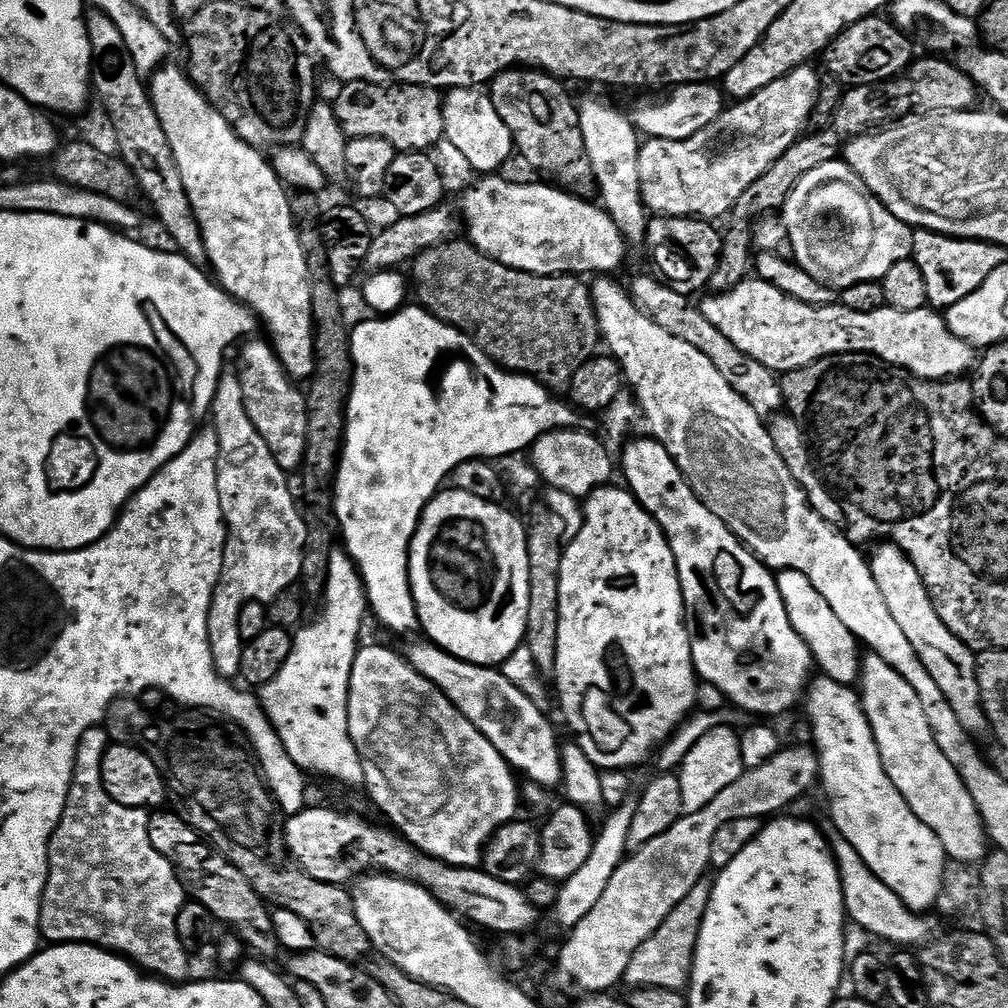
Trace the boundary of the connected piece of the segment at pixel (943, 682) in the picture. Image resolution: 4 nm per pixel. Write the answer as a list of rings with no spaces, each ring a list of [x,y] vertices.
[[[891,542],[881,543],[877,548],[880,549],[870,556],[872,577],[874,582],[878,582],[878,590],[882,590],[882,598],[886,598],[886,606],[890,606],[890,614],[894,614],[894,622],[898,622],[898,627],[906,634],[910,646],[914,646],[914,654],[922,658],[922,666],[926,666],[930,678],[938,682],[938,690],[946,694],[946,702],[950,702],[958,722],[962,722],[969,734],[985,731],[988,728],[988,715],[980,701],[980,687],[976,677],[977,653],[964,645],[948,629],[946,622],[942,622],[908,555]]]

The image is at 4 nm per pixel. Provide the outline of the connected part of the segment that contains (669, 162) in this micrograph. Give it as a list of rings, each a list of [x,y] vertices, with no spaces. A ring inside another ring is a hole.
[[[812,66],[790,70],[790,74],[778,78],[778,82],[770,82],[770,86],[758,90],[758,94],[725,107],[724,113],[714,122],[710,122],[710,126],[706,126],[706,130],[698,130],[698,134],[694,134],[685,140],[647,139],[641,145],[639,152],[641,196],[647,211],[657,216],[690,216],[709,222],[719,221],[719,216],[727,217],[731,213],[733,206],[738,202],[738,198],[742,198],[742,194],[746,194],[746,190],[750,190],[750,186],[754,186],[754,182],[758,182],[758,178],[762,178],[762,174],[766,174],[766,170],[770,170],[770,166],[774,166],[774,162],[778,162],[778,158],[782,158],[782,154],[786,154],[786,150],[790,150],[790,146],[794,146],[794,142],[809,131],[808,123],[812,120],[812,111],[815,110],[816,103],[820,100],[821,73],[817,72],[812,69]],[[724,134],[730,136],[730,150],[724,144],[724,140],[728,140],[728,138],[724,138]]]

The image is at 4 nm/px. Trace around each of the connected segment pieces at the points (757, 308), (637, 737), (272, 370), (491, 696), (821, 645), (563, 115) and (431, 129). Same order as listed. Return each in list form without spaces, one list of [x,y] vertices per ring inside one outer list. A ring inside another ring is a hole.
[[[749,278],[728,292],[712,292],[704,301],[699,301],[699,310],[708,316],[715,329],[720,330],[743,354],[766,366],[772,373],[793,372],[810,362],[827,356],[840,356],[844,352],[863,352],[885,360],[896,368],[904,368],[923,380],[955,380],[971,373],[978,363],[977,349],[958,338],[948,328],[947,319],[931,307],[903,312],[890,307],[859,313],[845,308],[840,302],[831,304],[807,304],[788,296],[778,286],[759,278]]]
[[[605,486],[603,488],[596,488],[583,501],[582,507],[584,509],[584,525],[582,530],[578,530],[578,538],[567,541],[564,557],[562,558],[562,570],[558,578],[558,658],[556,659],[556,670],[554,679],[556,679],[556,688],[554,684],[554,692],[560,695],[560,712],[564,715],[564,720],[568,723],[568,728],[572,731],[571,739],[578,746],[582,746],[582,754],[586,754],[586,758],[590,758],[590,762],[594,762],[597,768],[603,769],[623,769],[632,770],[635,764],[640,764],[684,719],[688,716],[688,711],[696,704],[696,684],[698,685],[698,677],[696,675],[696,667],[692,661],[690,654],[690,642],[692,641],[688,636],[688,624],[686,623],[686,613],[684,611],[684,595],[682,594],[682,586],[680,585],[680,575],[676,569],[674,562],[674,554],[668,545],[668,539],[664,537],[663,530],[658,526],[658,522],[653,518],[648,511],[636,501],[635,496],[628,491],[627,487],[619,486],[620,488],[612,488],[613,486]]]
[[[249,339],[249,344],[240,352],[238,375],[242,384],[242,398],[246,402],[246,414],[254,422],[254,430],[262,434],[274,462],[282,466],[286,473],[295,473],[304,463],[308,445],[308,401],[305,393],[300,392],[291,376],[276,356],[276,350],[267,339]]]
[[[419,639],[409,646],[408,652],[406,651],[406,659],[409,664],[414,666],[414,670],[418,670],[418,674],[422,674],[422,678],[434,682],[434,686],[438,686],[438,690],[442,690],[442,694],[446,694],[446,698],[450,698],[450,702],[454,702],[454,706],[458,706],[462,715],[470,718],[472,725],[488,739],[490,746],[494,746],[498,750],[498,754],[502,754],[504,761],[511,764],[517,773],[522,772],[528,776],[526,778],[531,783],[538,784],[545,790],[551,790],[555,784],[557,787],[564,779],[560,761],[562,744],[561,741],[556,741],[556,732],[552,729],[551,722],[544,717],[545,711],[534,702],[530,702],[530,698],[526,698],[526,694],[522,694],[522,690],[518,690],[518,686],[514,686],[514,682],[510,682],[510,678],[506,678],[499,667],[484,668],[481,664],[471,664],[465,660],[459,660],[449,652],[442,651],[438,645],[427,639]]]
[[[786,570],[776,572],[776,585],[778,594],[782,594],[782,602],[786,606],[786,614],[790,618],[790,626],[798,630],[802,642],[812,651],[815,667],[825,676],[829,676],[834,682],[849,686],[857,683],[860,676],[862,663],[862,648],[856,639],[856,635],[830,610],[830,602],[814,590],[810,578],[806,574],[798,574],[798,570]]]
[[[517,66],[500,72],[490,82],[488,93],[498,116],[511,132],[515,151],[532,168],[540,170],[550,177],[559,187],[581,198],[594,194],[596,183],[593,169],[584,150],[584,138],[579,128],[579,114],[575,99],[568,94],[565,84],[559,77],[552,76],[540,69]]]
[[[365,80],[345,83],[334,99],[336,117],[345,136],[355,138],[386,138],[396,147],[397,153],[432,150],[436,143],[444,140],[444,96],[441,89],[427,88],[421,84],[371,84]]]

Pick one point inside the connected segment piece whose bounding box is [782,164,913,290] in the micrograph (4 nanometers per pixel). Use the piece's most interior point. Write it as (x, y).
(837, 265)

